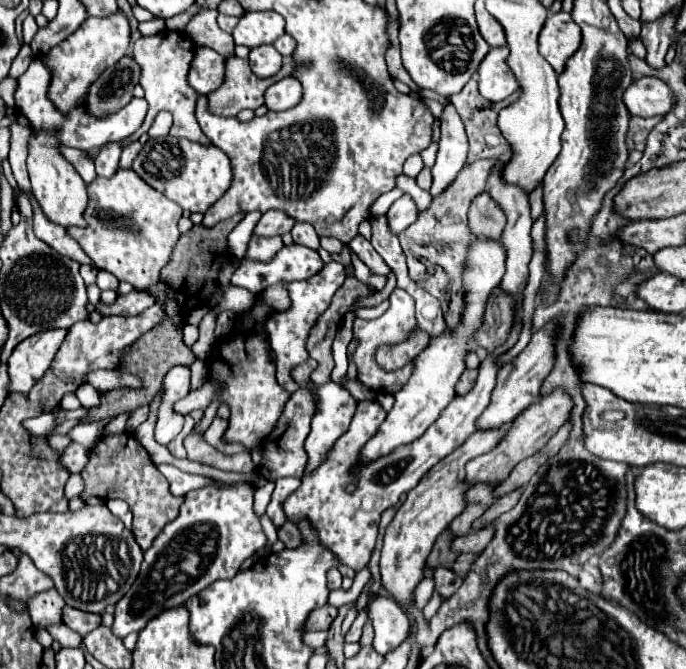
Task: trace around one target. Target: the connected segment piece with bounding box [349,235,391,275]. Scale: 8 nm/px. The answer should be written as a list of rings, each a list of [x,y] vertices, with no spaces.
[[[357,235],[351,243],[349,243],[349,247],[353,249],[353,253],[369,267],[369,271],[371,273],[375,273],[375,275],[387,275],[391,269],[387,267],[387,263],[383,261],[383,257],[373,249],[373,245],[367,241],[367,239],[363,239],[361,235]]]

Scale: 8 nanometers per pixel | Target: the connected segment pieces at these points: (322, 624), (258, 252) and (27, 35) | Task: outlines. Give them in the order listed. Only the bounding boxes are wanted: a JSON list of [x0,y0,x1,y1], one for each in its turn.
[[305,603,337,631],[245,237,283,261],[23,15,37,45]]

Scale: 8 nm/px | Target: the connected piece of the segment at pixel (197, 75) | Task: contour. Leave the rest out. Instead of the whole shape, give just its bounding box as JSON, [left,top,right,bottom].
[189,47,225,96]

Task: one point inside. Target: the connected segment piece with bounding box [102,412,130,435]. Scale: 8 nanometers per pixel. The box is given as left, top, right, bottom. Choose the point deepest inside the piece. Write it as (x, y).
(119, 423)

